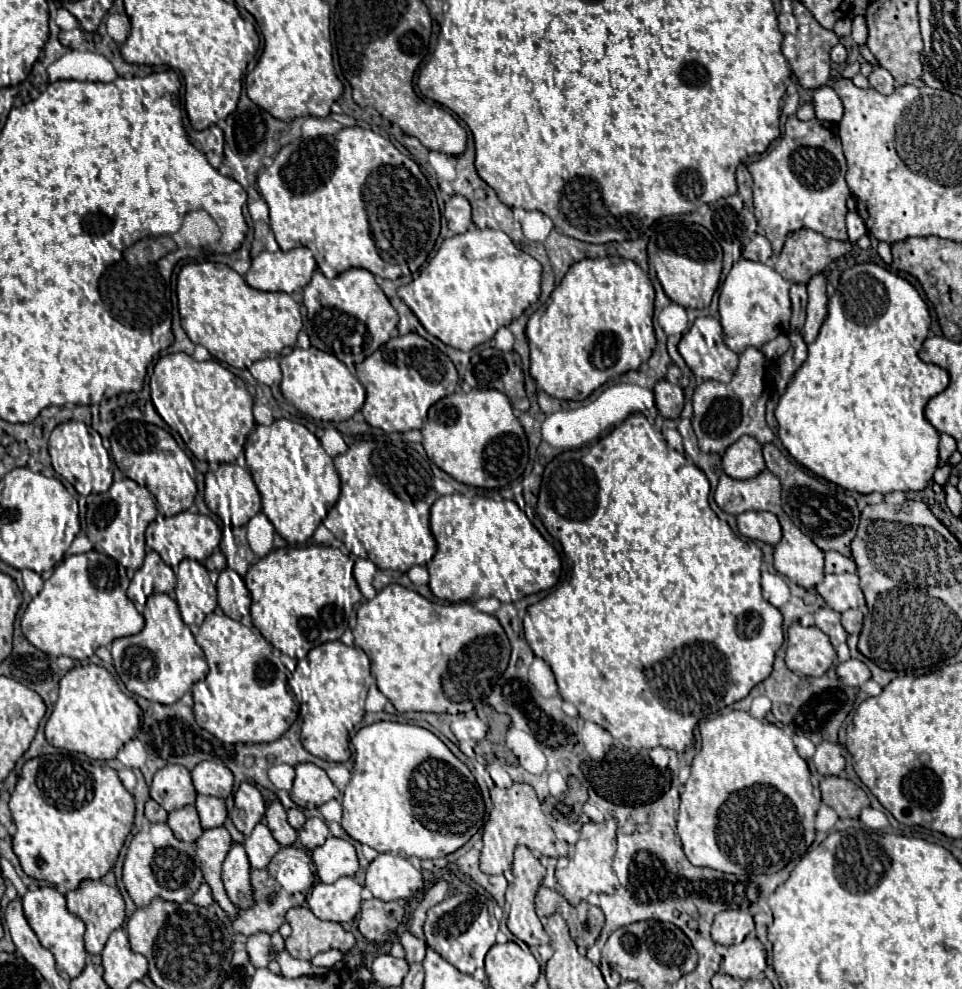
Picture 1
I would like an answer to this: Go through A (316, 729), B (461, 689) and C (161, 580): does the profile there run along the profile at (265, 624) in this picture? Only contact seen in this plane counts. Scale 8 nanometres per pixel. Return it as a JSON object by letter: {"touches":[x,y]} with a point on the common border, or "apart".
{"A":{"touches":[316,646]},"B":{"touches":[356,607]},"C":"apart"}

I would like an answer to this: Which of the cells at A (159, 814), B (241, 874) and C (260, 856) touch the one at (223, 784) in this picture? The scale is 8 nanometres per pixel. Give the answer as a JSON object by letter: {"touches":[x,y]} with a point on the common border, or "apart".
{"A":"apart","B":"apart","C":"apart"}

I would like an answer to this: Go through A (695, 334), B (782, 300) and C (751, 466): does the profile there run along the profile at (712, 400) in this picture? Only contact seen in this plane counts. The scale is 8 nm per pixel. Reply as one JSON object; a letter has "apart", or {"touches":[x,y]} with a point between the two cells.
{"A":{"touches":[723,381]},"B":{"touches":[747,347]},"C":{"touches":[740,437]}}

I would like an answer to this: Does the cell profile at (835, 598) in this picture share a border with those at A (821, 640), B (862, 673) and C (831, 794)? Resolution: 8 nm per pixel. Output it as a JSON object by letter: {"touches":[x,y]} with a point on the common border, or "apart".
{"A":"apart","B":"apart","C":"apart"}

